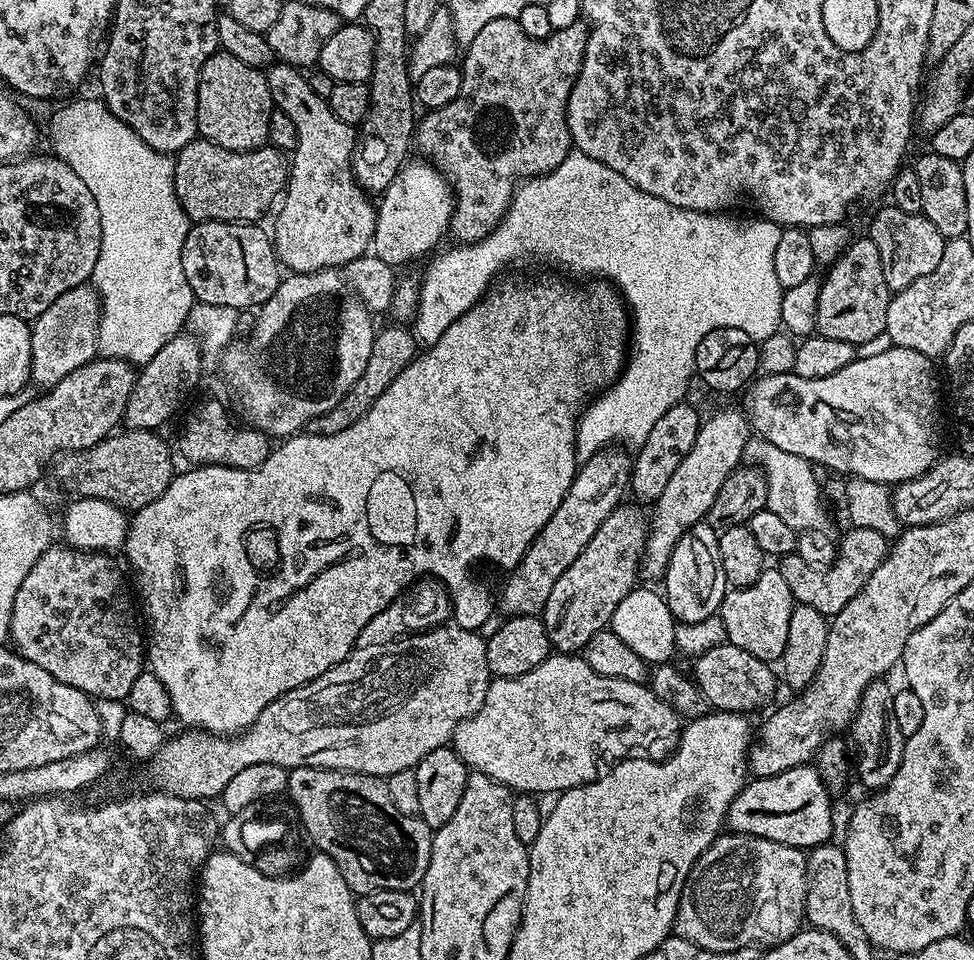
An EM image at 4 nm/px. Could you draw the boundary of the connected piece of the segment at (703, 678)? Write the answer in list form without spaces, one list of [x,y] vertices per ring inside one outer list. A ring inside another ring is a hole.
[[[725,642],[714,646],[714,650],[706,650],[706,654],[695,657],[693,664],[696,665],[690,671],[691,679],[715,711],[748,714],[751,708],[762,707],[776,692],[778,676],[772,673],[773,665],[754,658],[754,654],[746,654],[746,650],[733,644]]]

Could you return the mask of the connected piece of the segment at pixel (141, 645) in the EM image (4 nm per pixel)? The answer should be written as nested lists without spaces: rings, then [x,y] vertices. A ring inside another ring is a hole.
[[[49,546],[38,562],[30,566],[30,574],[22,578],[22,586],[18,586],[18,594],[14,594],[8,631],[11,647],[24,660],[42,666],[46,674],[54,674],[58,682],[66,682],[66,686],[74,686],[90,698],[127,701],[134,680],[146,668],[146,640],[138,623],[133,597],[132,600],[128,597],[124,576],[112,565],[111,555],[56,547]]]

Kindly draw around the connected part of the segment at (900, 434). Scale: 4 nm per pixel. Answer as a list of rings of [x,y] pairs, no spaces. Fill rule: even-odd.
[[[894,346],[882,354],[874,354],[874,358],[852,360],[850,366],[842,366],[838,374],[829,374],[826,378],[802,378],[793,371],[761,375],[747,389],[748,397],[742,408],[751,431],[766,443],[801,455],[812,464],[825,464],[836,474],[848,472],[849,477],[895,486],[918,478],[942,456],[940,420],[936,417],[938,372],[932,369],[932,364],[933,361],[918,354],[918,350]]]

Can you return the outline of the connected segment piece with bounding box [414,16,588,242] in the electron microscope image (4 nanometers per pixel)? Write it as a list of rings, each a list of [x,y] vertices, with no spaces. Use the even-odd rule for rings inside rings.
[[[507,16],[506,18],[494,18],[490,22],[486,22],[486,26],[482,26],[482,30],[478,30],[478,34],[474,34],[474,42],[470,42],[466,45],[466,51],[468,52],[464,56],[464,64],[460,68],[460,73],[462,74],[462,90],[458,90],[458,98],[454,98],[454,102],[450,102],[446,106],[441,108],[434,108],[425,111],[423,115],[419,117],[418,123],[416,125],[416,130],[414,133],[414,144],[418,149],[420,147],[419,154],[425,161],[429,161],[433,167],[435,167],[441,174],[448,180],[449,186],[452,188],[452,193],[455,196],[455,208],[453,210],[452,223],[451,223],[451,235],[457,236],[457,241],[460,242],[471,242],[473,240],[481,240],[486,234],[493,232],[496,227],[502,222],[502,218],[506,214],[506,210],[510,206],[512,201],[512,196],[516,193],[516,189],[520,187],[521,183],[525,180],[530,180],[534,176],[541,176],[547,172],[553,172],[554,169],[559,166],[559,164],[568,157],[569,152],[573,151],[574,145],[572,143],[572,135],[568,129],[568,99],[570,98],[570,90],[574,90],[574,82],[578,78],[578,74],[582,70],[582,58],[586,54],[586,42],[588,41],[588,29],[583,23],[575,24],[574,26],[566,26],[566,30],[553,30],[550,35],[547,36],[545,40],[535,40],[530,38],[528,35],[523,33],[522,26],[518,26],[518,22],[513,17]]]

